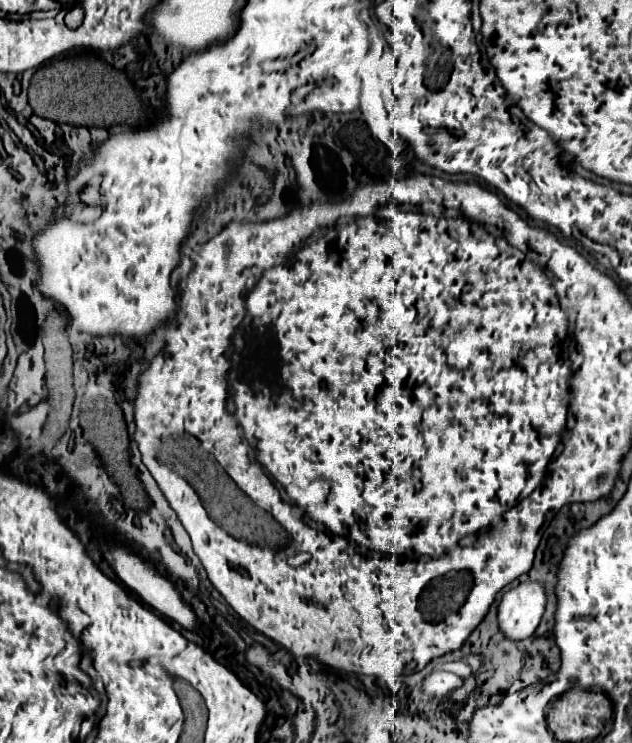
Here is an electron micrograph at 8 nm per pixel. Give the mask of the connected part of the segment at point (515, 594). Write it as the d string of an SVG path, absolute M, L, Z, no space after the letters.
M521 582L505 592L499 608L499 628L511 640L529 638L541 622L547 594L541 582Z

